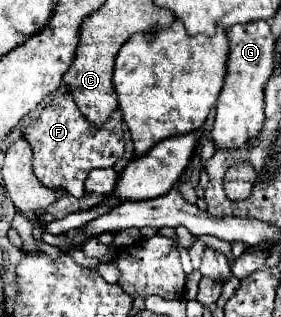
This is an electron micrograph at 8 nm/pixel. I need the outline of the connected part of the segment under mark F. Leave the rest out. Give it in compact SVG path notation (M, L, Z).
M70 94L56 96L50 104L44 106L40 116L24 126L24 140L32 146L34 174L48 188L66 188L72 196L80 198L84 192L84 180L94 168L110 168L124 154L124 130L122 130L122 112L116 110L104 126L88 122L78 110Z

